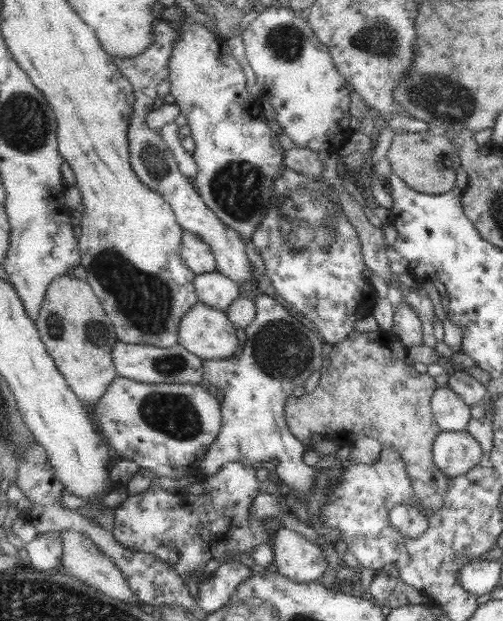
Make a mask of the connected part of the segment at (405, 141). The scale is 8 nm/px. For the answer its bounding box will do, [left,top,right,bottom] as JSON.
[386,130,461,195]

